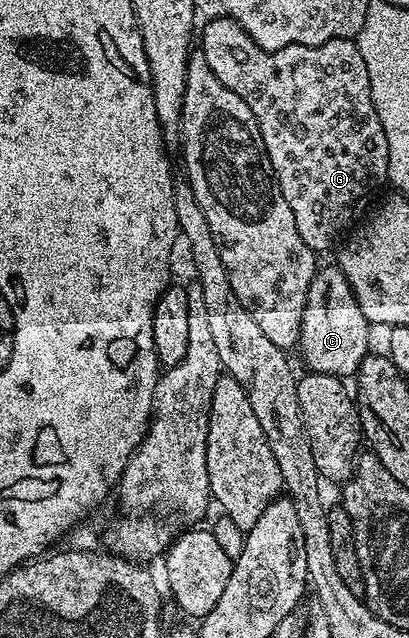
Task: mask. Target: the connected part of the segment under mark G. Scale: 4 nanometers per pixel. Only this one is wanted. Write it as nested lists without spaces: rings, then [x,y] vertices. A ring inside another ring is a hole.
[[[214,16],[206,19],[204,23],[205,29],[202,32],[200,29],[199,32],[199,50],[203,54],[203,58],[207,58],[207,66],[211,66],[215,78],[219,78],[219,82],[223,82],[223,86],[227,86],[227,90],[239,94],[239,98],[243,98],[243,102],[247,102],[247,106],[251,106],[251,114],[255,114],[255,122],[259,122],[259,134],[263,138],[263,146],[267,150],[267,158],[271,158],[271,166],[275,178],[279,182],[279,190],[283,194],[283,198],[287,198],[287,206],[291,206],[291,214],[295,214],[295,227],[299,230],[299,238],[303,238],[303,242],[307,242],[307,246],[314,254],[322,254],[321,252],[327,251],[333,243],[336,245],[346,235],[345,227],[352,222],[357,207],[381,183],[384,185],[389,179],[390,160],[387,158],[387,134],[383,134],[383,122],[379,122],[379,114],[375,114],[375,102],[371,102],[371,78],[367,78],[367,62],[363,62],[363,54],[359,54],[356,43],[349,38],[328,40],[319,46],[292,44],[283,46],[283,50],[268,52],[250,38],[247,30],[243,30],[243,26],[239,26],[239,22],[235,22],[231,18]]]

